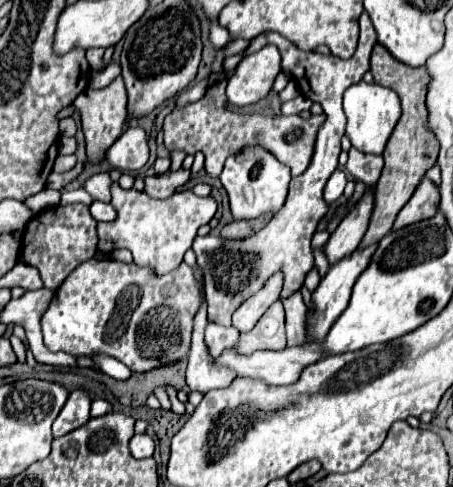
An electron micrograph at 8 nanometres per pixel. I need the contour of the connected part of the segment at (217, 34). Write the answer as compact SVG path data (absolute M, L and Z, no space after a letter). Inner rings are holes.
M217 22L211 26L211 34L209 34L209 38L211 38L211 42L213 42L215 48L223 48L223 46L227 46L227 44L233 40L231 34L229 34L227 30L223 30Z

